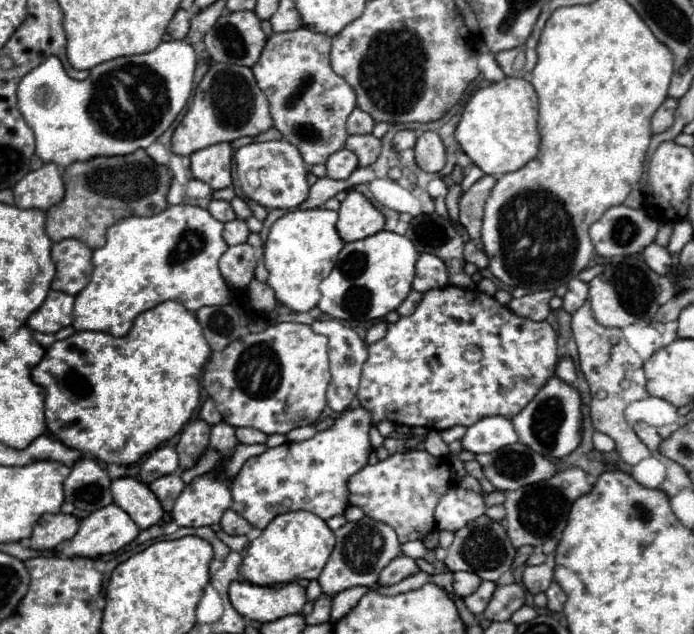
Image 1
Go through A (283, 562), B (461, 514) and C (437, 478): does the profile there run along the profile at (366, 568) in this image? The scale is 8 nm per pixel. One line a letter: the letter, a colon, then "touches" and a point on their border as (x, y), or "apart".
A: touches (332, 550)
B: apart
C: touches (372, 518)

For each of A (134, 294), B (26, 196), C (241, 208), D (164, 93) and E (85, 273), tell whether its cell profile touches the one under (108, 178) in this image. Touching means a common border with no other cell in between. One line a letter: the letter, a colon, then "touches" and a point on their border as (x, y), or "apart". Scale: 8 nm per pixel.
A: touches (126, 218)
B: touches (63, 195)
C: apart
D: touches (104, 156)
E: touches (77, 240)

